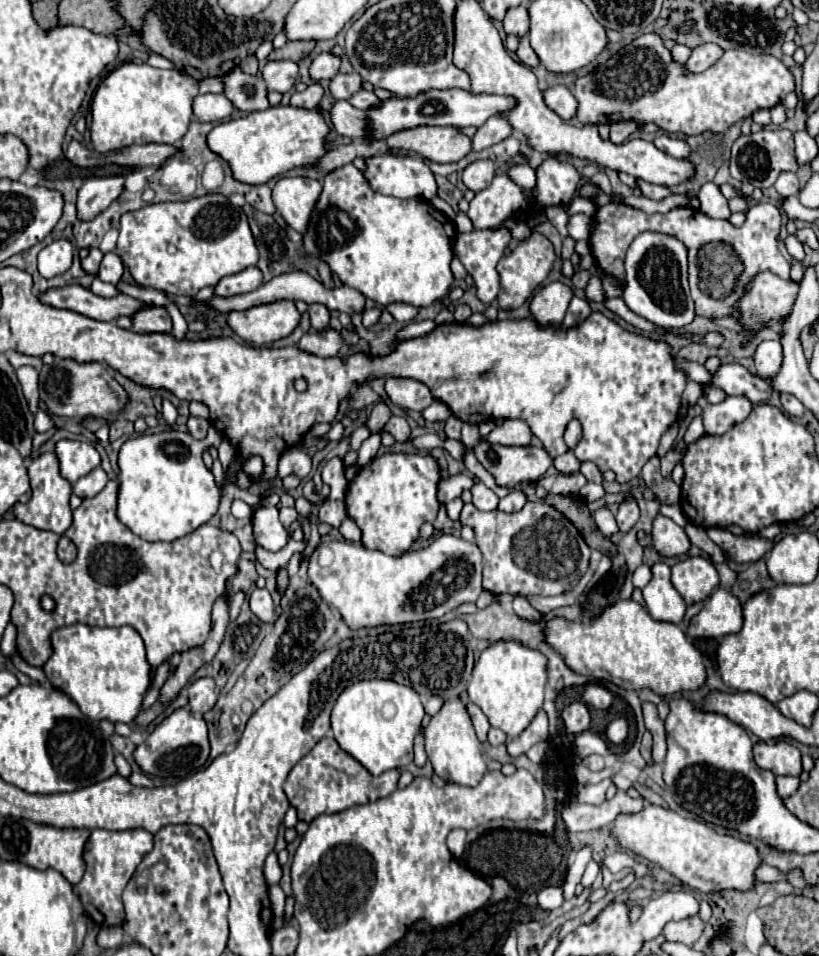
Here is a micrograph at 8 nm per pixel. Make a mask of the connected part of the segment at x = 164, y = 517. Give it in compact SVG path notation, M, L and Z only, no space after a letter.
M210 425L207 436L203 440L192 438L188 432L168 430L160 434L144 434L138 438L132 438L124 442L118 454L118 466L120 466L120 496L118 496L118 520L126 524L134 534L138 534L144 540L162 540L172 542L176 538L186 536L188 532L196 530L198 526L206 524L218 510L220 502L220 490L214 484L214 476L210 470L206 470L202 454L211 446L218 448L222 440L222 432L218 432Z

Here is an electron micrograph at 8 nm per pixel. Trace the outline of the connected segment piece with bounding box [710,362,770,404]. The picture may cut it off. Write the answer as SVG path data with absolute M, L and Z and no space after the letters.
M722 362L720 368L712 374L712 382L710 384L720 388L720 390L724 390L728 396L744 394L754 404L768 402L768 398L770 398L770 386L762 378L750 374L738 362L732 362L732 364Z

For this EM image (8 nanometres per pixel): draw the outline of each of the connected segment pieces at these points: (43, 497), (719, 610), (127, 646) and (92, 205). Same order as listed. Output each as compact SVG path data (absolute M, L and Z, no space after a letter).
M42 452L36 460L32 460L28 464L28 474L30 474L30 486L32 486L32 498L26 504L16 504L12 508L14 516L24 522L30 524L38 530L48 530L54 534L64 534L70 524L72 524L72 510L70 510L70 482L66 478L62 478L60 468L58 468L58 458L54 452Z
M716 588L704 608L690 618L686 634L690 638L718 638L734 634L742 624L742 606L736 596Z
M72 624L72 626L62 626L56 628L50 636L52 644L52 656L48 662L42 666L48 682L64 692L90 720L110 720L110 722L126 722L130 724L136 714L140 712L140 704L144 694L148 692L150 686L150 668L146 662L146 650L140 634L130 628L92 628L86 624Z
M106 176L106 178L86 178L78 190L78 218L92 220L104 208L108 208L124 190L124 176Z

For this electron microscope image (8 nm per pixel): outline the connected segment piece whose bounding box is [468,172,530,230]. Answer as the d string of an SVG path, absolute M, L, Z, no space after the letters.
M506 172L496 176L494 182L478 192L470 202L468 216L474 230L484 230L500 224L510 216L524 214L530 208L530 198Z

